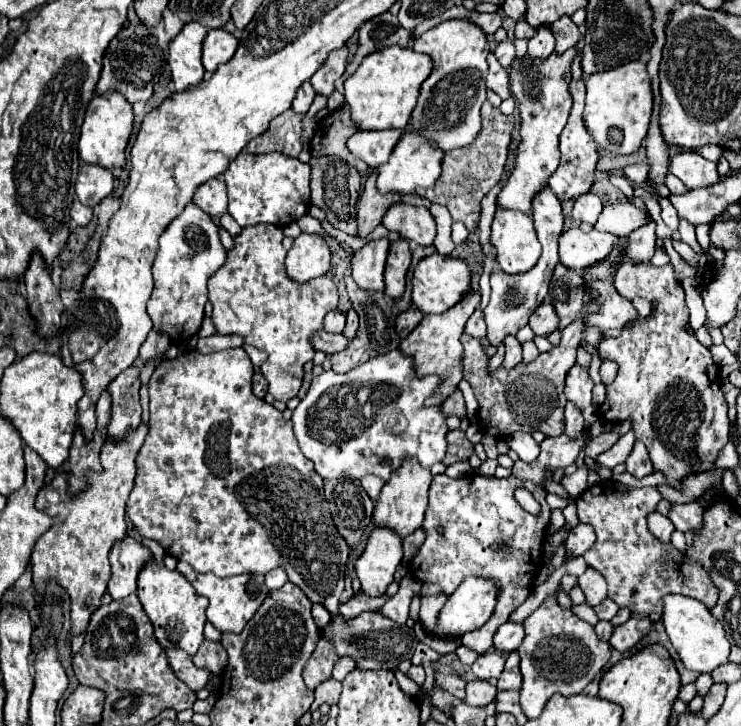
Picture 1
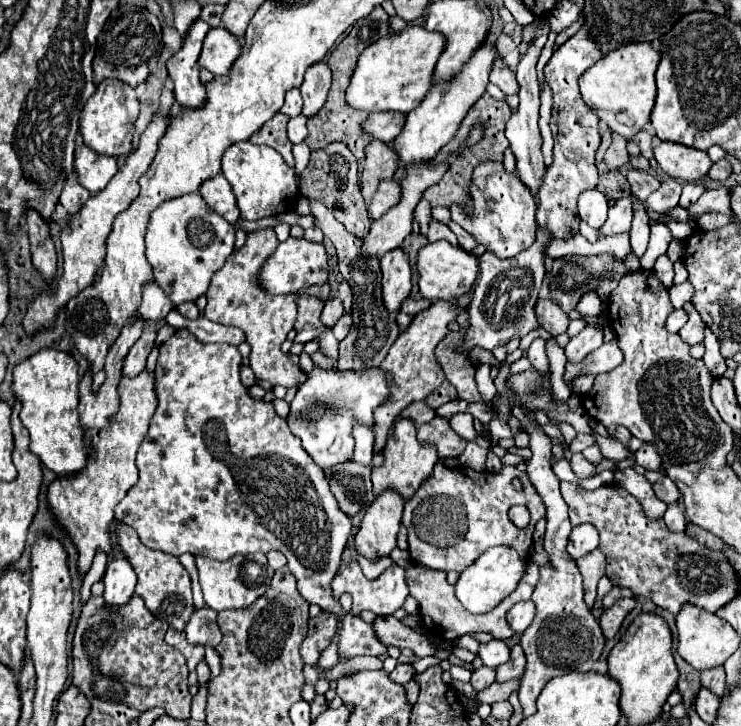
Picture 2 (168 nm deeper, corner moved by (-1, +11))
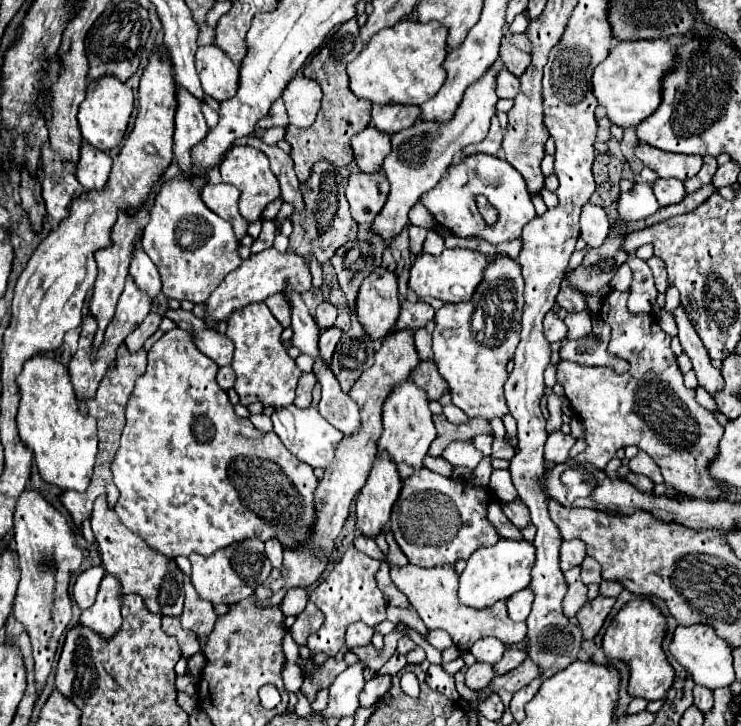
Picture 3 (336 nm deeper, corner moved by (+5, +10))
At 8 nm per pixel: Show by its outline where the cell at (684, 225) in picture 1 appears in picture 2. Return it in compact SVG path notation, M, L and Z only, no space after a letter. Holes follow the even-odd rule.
M685 182L679 204L681 204L683 208L689 208L689 206L693 206L693 204L699 200L699 196L701 196L703 192L705 192L705 186L695 184L695 182Z

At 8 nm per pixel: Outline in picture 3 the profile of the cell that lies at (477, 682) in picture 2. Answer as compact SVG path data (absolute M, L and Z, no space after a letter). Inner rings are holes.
M475 663L475 665L469 667L469 671L465 675L465 683L467 683L469 689L481 691L481 689L489 687L493 677L495 677L493 665L489 665L489 663Z

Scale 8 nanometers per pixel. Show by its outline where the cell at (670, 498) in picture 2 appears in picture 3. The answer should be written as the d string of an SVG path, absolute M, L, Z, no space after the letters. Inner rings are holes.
M627 473L627 475L625 475L625 481L629 481L629 483L637 485L641 491L643 491L643 489L653 489L653 481L649 481L649 477L645 477L645 475Z

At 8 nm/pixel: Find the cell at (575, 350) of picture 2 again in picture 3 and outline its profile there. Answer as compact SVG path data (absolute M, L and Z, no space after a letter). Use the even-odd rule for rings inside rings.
M569 311L565 317L565 325L569 329L567 339L577 339L589 335L591 329L591 315L587 311Z

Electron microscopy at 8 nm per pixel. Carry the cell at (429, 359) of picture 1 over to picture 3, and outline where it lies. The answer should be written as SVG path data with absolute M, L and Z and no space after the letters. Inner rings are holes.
M397 331L383 339L381 349L375 353L375 363L355 381L355 385L349 391L349 397L357 403L361 413L361 427L349 435L343 437L337 445L333 461L323 469L323 479L319 481L317 489L313 491L313 507L315 507L315 521L311 525L311 533L301 543L283 549L283 563L281 567L273 569L269 577L255 589L255 601L259 607L277 607L281 605L285 593L293 587L311 587L321 573L327 567L329 555L333 551L333 541L341 533L347 515L349 505L353 497L361 491L365 485L365 477L369 477L369 469L377 455L377 439L383 433L383 421L381 421L381 409L387 399L387 393L391 393L393 385L403 383L409 379L411 371L417 367L417 351L413 349L413 331Z

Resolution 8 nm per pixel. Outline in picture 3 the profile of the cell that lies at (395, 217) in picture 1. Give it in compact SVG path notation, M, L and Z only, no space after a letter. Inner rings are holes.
M351 173L345 185L345 197L351 217L359 225L371 225L383 209L389 193L389 181L379 173Z

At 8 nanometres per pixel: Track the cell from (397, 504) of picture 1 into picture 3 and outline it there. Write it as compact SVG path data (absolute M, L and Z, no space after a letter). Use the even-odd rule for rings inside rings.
M403 381L395 385L383 405L383 425L385 429L379 439L379 451L387 451L397 463L401 479L407 479L423 467L423 457L427 455L431 441L437 437L427 393L423 393L413 381Z

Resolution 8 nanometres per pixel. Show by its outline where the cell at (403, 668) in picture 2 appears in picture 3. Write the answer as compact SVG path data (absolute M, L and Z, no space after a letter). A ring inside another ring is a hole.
M377 675L375 679L365 683L359 697L359 707L371 707L375 699L383 697L387 691L389 691L389 675Z

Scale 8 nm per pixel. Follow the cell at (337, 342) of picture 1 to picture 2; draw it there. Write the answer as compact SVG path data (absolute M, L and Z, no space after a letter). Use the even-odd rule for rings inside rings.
M301 296L299 298L299 316L297 316L297 322L295 322L295 330L301 332L307 324L321 330L321 332L331 330L331 328L323 326L323 322L319 320L321 308L323 308L323 302L319 302L315 298L309 298L309 296Z

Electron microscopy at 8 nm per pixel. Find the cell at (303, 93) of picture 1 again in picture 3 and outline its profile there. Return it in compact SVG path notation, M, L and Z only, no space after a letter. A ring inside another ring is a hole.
M277 99L277 101L271 105L267 117L263 117L263 119L259 121L259 127L261 127L261 129L269 129L269 127L287 127L285 105L283 105L281 99Z

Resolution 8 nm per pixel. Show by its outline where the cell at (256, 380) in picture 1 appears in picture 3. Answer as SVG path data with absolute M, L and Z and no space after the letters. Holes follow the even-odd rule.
M229 365L227 367L219 367L219 371L217 371L217 383L219 383L219 387L221 389L231 389L233 381L235 381L233 369Z

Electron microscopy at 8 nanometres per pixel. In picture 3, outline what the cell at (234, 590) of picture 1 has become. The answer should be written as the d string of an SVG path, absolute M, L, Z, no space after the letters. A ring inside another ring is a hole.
M261 539L237 541L229 547L215 551L209 557L191 553L189 561L191 561L191 581L193 581L199 597L211 601L213 605L219 605L219 603L233 605L233 603L239 603L247 597L251 597L253 589L257 589L257 585L261 585L261 581L265 581L265 577L269 577L269 573L271 573L271 563L265 557Z

